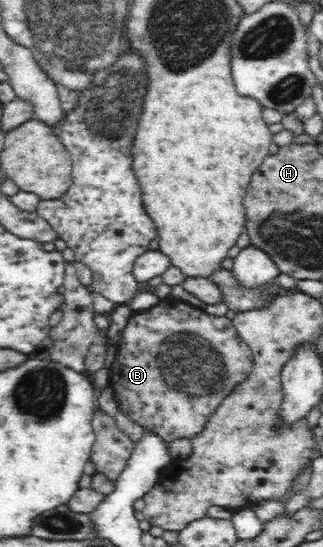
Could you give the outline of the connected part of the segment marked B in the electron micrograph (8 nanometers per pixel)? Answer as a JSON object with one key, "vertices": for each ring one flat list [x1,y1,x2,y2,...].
{"vertices":[[161,299,146,310,131,313,117,346,108,378,117,410,167,444,177,439,195,439,219,405,253,369,252,352,240,338,231,319,209,314,202,307,183,301]]}

